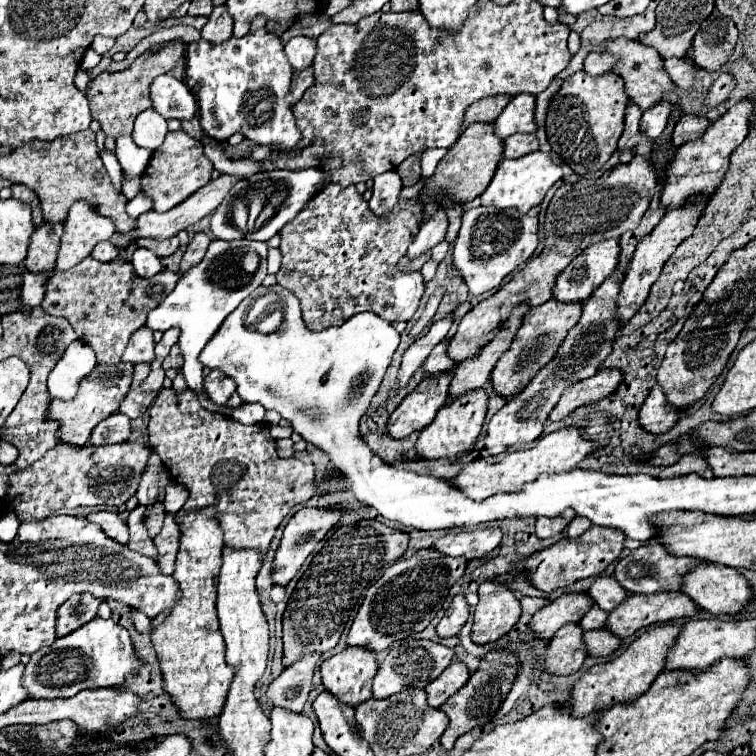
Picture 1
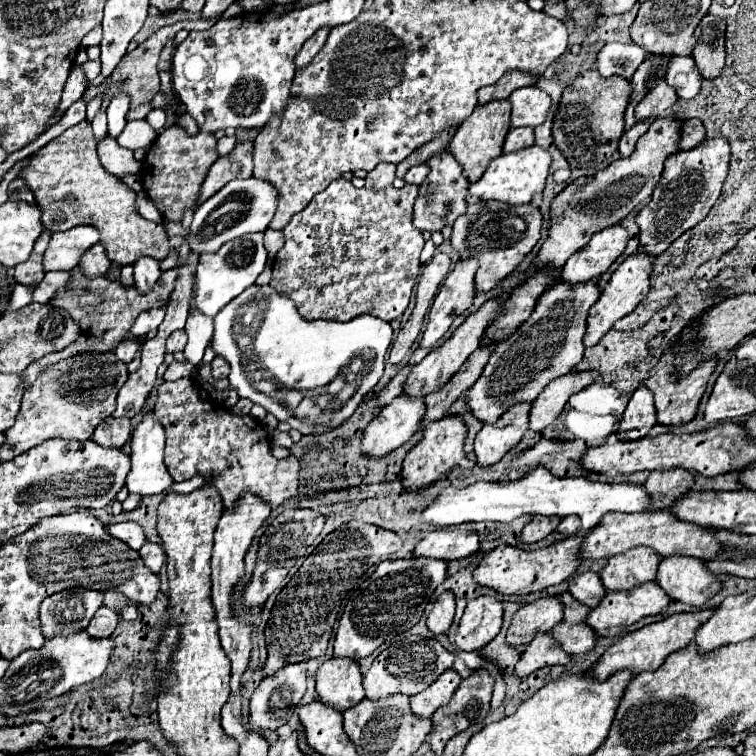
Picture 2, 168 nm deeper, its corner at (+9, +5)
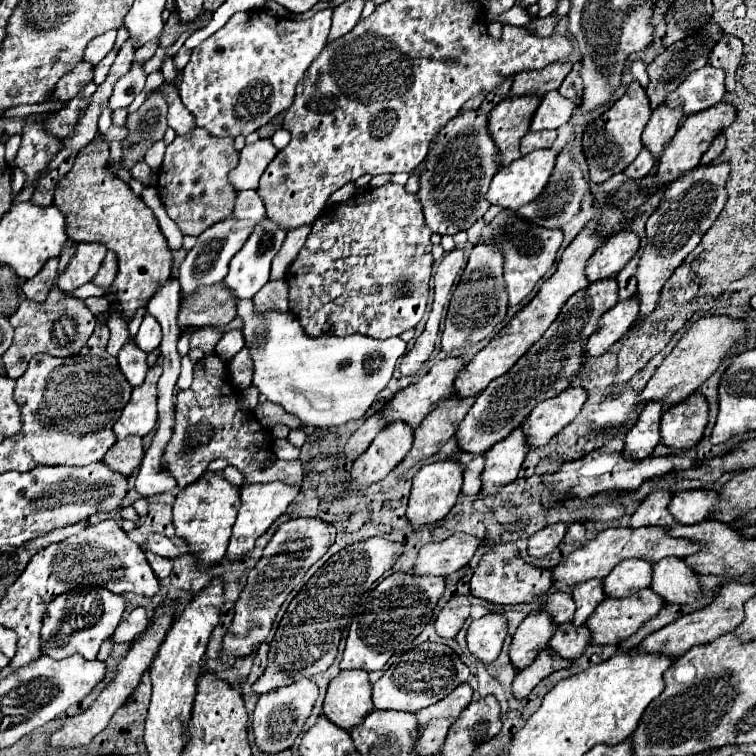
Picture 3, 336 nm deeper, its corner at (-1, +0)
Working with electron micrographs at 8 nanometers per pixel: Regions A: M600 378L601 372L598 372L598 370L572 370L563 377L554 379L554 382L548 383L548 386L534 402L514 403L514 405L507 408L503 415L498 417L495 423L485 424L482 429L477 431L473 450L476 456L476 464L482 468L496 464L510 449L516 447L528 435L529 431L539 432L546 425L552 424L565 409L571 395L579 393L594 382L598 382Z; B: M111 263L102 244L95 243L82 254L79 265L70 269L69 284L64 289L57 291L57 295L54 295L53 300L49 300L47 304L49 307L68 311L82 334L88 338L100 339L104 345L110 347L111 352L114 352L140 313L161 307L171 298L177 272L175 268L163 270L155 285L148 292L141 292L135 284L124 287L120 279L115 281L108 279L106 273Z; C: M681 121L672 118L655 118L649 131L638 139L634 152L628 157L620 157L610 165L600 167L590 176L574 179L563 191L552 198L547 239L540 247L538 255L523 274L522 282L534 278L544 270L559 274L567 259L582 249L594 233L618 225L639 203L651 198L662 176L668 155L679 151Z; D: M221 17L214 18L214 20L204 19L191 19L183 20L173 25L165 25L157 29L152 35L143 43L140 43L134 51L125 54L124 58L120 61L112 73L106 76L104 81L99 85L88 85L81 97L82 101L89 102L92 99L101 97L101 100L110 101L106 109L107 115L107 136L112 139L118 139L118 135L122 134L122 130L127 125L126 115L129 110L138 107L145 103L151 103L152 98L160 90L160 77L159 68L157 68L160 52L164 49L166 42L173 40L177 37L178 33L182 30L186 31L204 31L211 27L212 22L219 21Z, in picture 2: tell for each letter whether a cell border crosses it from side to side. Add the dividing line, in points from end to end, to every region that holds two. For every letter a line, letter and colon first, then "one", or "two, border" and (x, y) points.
A: two, border (533, 402), (528, 412), (528, 428), (530, 430)
B: two, border (79, 263), (81, 270), (89, 276), (105, 274)
C: one
D: two, border (110, 101), (118, 94), (124, 93), (129, 98), (129, 109)

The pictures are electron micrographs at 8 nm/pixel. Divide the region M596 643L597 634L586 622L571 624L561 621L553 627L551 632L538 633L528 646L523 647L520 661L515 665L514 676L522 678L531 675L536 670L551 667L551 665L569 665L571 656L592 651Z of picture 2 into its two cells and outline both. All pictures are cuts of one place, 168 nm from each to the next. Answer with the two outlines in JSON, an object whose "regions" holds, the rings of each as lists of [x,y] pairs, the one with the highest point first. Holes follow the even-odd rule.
{"regions":[[[[561,621],[553,627],[551,633],[561,649],[570,656],[588,653],[597,643],[597,634],[586,622],[571,624]]],[[[551,632],[538,633],[528,646],[523,647],[520,661],[515,665],[514,676],[526,677],[536,670],[551,667],[551,665],[569,665],[571,656],[561,649]]]]}

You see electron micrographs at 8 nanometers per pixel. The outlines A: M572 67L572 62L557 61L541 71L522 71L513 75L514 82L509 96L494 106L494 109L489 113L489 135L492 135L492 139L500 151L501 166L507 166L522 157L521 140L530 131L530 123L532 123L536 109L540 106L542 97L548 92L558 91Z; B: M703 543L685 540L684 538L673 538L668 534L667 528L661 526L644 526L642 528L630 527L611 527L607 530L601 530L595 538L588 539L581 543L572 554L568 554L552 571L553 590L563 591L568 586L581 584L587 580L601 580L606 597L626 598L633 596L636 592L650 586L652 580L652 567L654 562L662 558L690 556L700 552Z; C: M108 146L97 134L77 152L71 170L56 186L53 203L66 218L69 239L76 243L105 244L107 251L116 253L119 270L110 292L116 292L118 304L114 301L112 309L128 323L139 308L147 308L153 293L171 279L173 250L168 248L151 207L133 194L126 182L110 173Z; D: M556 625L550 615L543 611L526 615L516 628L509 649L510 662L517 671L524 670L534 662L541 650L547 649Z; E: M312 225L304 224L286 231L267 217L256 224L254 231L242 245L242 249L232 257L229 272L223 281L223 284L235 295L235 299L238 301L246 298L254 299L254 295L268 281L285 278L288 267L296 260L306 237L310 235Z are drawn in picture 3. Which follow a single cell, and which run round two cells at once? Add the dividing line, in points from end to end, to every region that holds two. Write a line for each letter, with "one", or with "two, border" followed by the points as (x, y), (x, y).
A: two, border (509, 95), (535, 93), (541, 97)
B: two, border (652, 563), (638, 557), (621, 560), (603, 578), (603, 581)
C: one
D: one
E: two, border (287, 231), (281, 246), (271, 259), (271, 279)

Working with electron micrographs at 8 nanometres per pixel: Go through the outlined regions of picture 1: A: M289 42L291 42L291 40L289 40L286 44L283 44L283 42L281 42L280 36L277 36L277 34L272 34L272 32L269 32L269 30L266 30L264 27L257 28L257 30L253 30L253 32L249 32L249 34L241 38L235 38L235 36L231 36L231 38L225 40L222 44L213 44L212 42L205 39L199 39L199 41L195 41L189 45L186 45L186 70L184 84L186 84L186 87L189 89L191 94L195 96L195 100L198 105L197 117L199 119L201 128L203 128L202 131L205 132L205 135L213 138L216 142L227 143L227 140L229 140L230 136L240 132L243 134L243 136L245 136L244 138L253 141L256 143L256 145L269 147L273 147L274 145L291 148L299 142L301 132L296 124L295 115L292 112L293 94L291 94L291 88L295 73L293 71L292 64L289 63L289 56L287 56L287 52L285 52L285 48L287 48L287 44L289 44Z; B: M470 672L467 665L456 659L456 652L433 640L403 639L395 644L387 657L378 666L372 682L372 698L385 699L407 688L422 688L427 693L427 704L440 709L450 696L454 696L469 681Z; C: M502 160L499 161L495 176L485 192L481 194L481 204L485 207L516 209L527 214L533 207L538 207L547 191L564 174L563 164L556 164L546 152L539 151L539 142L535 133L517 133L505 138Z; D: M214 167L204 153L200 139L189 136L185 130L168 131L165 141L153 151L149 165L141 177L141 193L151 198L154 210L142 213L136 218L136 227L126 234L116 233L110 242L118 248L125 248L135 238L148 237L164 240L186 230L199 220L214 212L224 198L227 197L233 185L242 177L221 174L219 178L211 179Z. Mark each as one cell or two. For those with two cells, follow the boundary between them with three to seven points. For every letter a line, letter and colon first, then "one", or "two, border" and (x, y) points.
A: one
B: two, border (455, 659), (440, 674), (424, 688)
C: two, border (538, 150), (530, 151), (519, 157), (502, 159)
D: two, border (211, 179), (166, 211), (153, 210)

